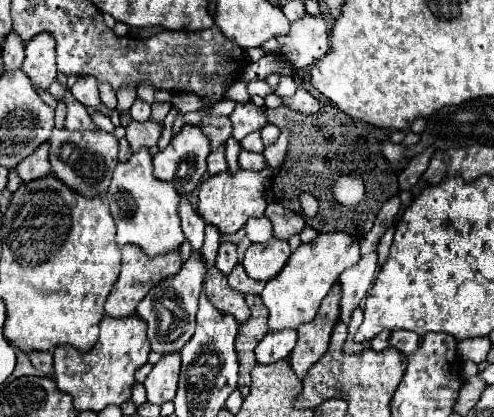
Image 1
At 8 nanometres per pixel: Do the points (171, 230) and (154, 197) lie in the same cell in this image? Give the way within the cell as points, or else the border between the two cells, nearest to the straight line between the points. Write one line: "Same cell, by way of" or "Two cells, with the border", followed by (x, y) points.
Same cell, by way of (159, 211)

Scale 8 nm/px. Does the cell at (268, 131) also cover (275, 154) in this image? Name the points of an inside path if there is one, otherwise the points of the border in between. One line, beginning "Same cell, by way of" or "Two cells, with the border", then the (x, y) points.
Two cells, with the border (265, 147), (271, 146), (273, 145), (273, 143), (276, 143), (277, 139), (279, 138), (279, 135), (282, 132)

